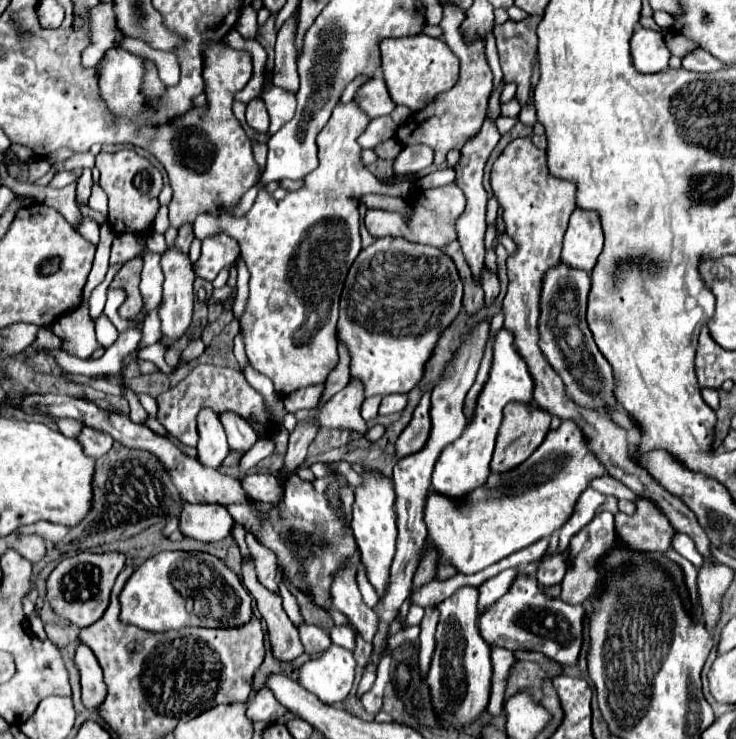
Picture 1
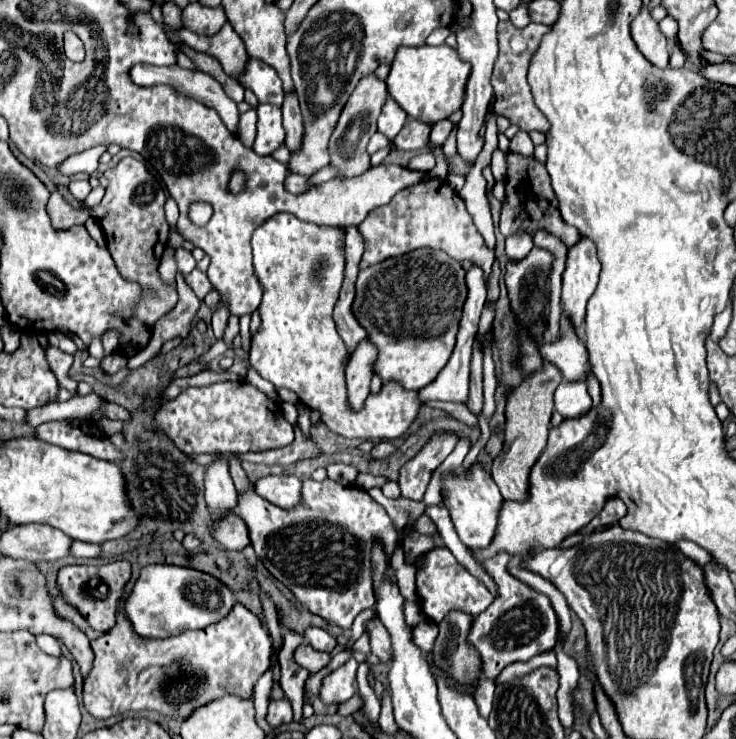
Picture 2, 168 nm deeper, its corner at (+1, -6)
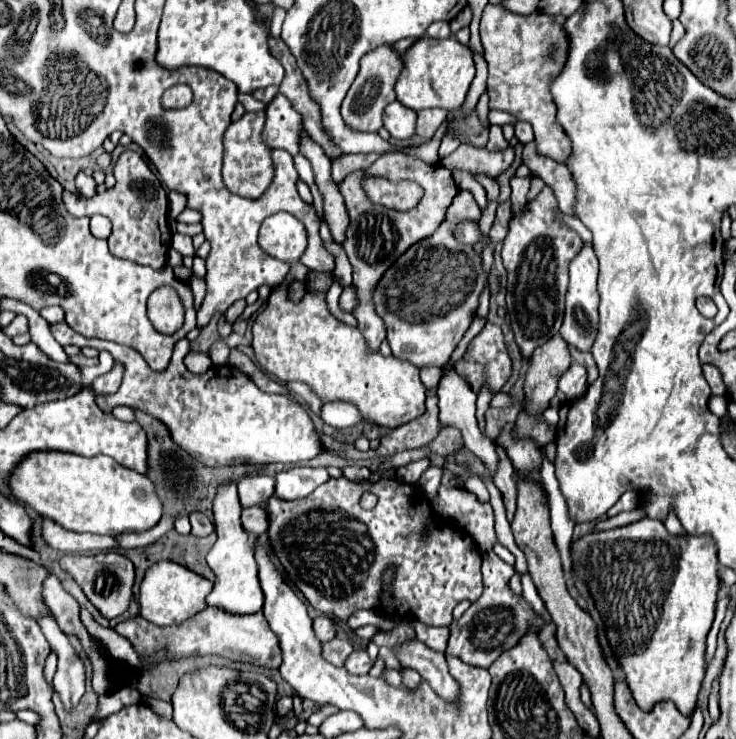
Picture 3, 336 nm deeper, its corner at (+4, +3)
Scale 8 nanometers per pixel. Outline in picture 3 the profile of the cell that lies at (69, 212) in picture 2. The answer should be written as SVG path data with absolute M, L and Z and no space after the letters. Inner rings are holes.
M124 151L118 159L118 163L114 165L114 177L116 177L116 185L112 189L108 189L104 195L96 195L96 197L78 197L70 191L66 191L64 195L64 203L66 209L70 209L70 215L74 217L84 217L84 215L104 215L112 221L112 235L108 237L108 245L110 245L110 253L122 259L130 259L154 269L162 269L166 265L166 253L170 249L170 229L166 225L166 215L164 211L168 211L168 199L166 199L166 189L162 187L162 183L156 179L156 175L150 171L146 159L140 153L134 151Z

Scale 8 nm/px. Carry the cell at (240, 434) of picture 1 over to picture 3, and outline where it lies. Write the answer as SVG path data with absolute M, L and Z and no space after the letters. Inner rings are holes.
M254 475L254 477L244 477L238 481L238 495L242 507L254 507L254 505L264 505L272 495L274 495L274 477L268 475Z

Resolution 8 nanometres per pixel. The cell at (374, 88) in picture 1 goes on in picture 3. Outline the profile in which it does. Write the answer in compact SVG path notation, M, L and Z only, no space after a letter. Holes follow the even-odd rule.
M394 101L384 111L384 127L390 131L392 139L410 139L416 129L416 111Z

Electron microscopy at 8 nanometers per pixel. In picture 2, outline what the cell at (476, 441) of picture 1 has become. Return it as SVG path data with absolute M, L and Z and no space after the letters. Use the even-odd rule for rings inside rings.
M475 462L469 470L447 474L441 478L441 498L451 514L451 520L455 524L461 542L471 550L487 548L493 540L493 532L497 526L497 512L503 504L503 496L491 474L479 462Z

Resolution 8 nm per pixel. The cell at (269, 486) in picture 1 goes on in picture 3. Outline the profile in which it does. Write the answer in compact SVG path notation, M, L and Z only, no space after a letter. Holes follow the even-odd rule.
M292 467L276 475L276 497L278 499L302 499L310 495L316 487L330 479L326 469L312 467Z

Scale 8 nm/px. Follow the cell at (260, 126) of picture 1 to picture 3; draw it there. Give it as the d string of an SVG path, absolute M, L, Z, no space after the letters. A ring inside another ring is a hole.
M278 93L266 107L266 127L264 139L272 149L284 149L290 155L300 153L300 135L304 131L302 115L292 107L292 103Z

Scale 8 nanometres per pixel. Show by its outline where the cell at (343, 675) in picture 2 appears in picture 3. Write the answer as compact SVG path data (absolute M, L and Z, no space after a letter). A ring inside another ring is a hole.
M354 651L350 655L350 659L346 659L346 669L352 675L366 675L372 669L372 665L374 665L374 661L368 657L366 651Z

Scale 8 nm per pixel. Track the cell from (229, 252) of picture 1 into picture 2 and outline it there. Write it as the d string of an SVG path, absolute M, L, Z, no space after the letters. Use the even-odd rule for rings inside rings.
M195 268L189 275L189 286L191 290L197 294L197 298L205 298L209 294L209 290L213 290L213 284L207 278L207 272Z

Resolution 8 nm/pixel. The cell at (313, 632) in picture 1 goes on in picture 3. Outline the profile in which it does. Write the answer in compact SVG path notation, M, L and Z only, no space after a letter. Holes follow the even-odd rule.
M320 615L320 617L314 619L314 633L322 643L332 641L336 637L336 625L334 625L334 621L330 617Z

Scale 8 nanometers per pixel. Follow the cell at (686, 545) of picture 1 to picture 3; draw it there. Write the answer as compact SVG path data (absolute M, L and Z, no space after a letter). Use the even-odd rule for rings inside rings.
M668 511L668 517L666 517L664 525L666 525L666 529L668 529L672 535L684 535L684 533L686 533L686 531L684 531L684 527L680 525L678 517L674 515L674 511Z

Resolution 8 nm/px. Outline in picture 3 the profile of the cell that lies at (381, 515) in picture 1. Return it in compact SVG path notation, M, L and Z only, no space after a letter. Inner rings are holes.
M402 669L400 673L402 673L402 685L404 687L418 687L418 683L422 681L418 671L414 671L414 669Z

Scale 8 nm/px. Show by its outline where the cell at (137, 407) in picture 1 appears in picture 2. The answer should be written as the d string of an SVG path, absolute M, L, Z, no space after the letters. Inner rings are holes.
M110 329L103 335L102 346L104 348L105 357L113 354L114 349L118 344L118 337L119 334L115 329Z

